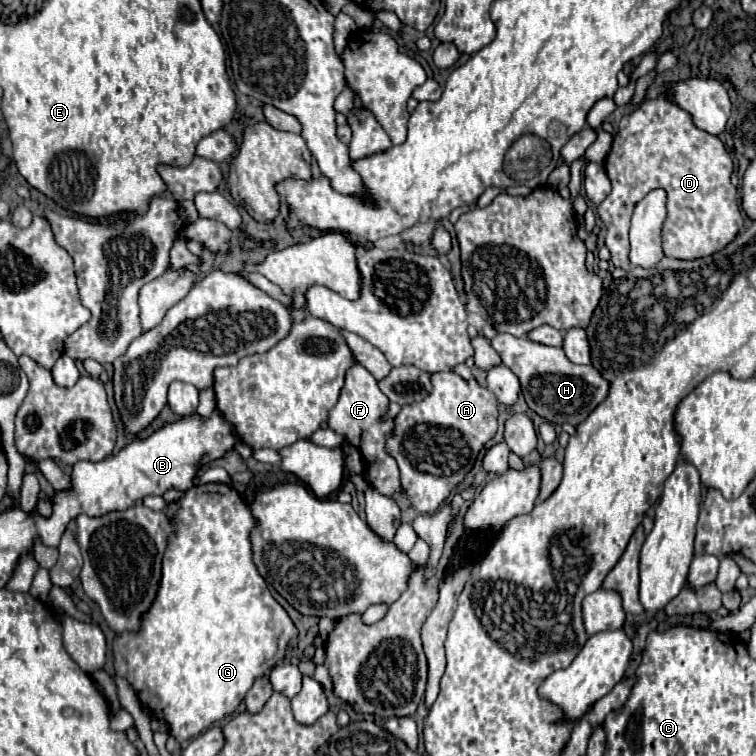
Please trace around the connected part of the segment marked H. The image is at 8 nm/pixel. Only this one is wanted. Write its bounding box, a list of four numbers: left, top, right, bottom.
[490,334,608,426]

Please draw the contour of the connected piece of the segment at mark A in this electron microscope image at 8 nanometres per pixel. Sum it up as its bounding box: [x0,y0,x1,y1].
[386,370,498,514]

